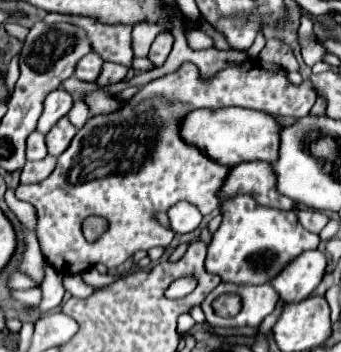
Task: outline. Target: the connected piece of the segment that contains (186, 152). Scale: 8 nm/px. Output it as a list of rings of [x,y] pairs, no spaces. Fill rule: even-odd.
[[[258,57],[246,59],[244,65],[226,67],[210,79],[204,79],[200,69],[194,63],[182,63],[182,67],[176,73],[154,79],[144,87],[140,87],[140,91],[128,101],[128,107],[134,113],[122,113],[120,109],[110,115],[90,117],[86,125],[76,133],[70,147],[58,157],[56,169],[44,181],[32,183],[32,185],[18,185],[16,189],[16,197],[20,201],[32,203],[36,209],[36,217],[38,217],[36,237],[44,259],[60,275],[76,275],[96,263],[104,263],[108,269],[114,269],[140,249],[148,251],[156,245],[168,247],[168,243],[172,241],[175,234],[172,230],[154,223],[154,213],[168,211],[172,205],[180,201],[188,201],[202,215],[210,215],[220,207],[218,197],[214,197],[214,193],[216,189],[222,187],[222,177],[226,177],[226,167],[218,165],[216,161],[210,161],[196,147],[190,147],[180,141],[178,121],[186,113],[200,107],[218,109],[218,107],[232,107],[232,105],[298,119],[310,113],[316,101],[316,93],[310,93],[310,91],[312,89],[308,89],[308,81],[302,85],[294,85],[288,81],[286,69],[282,69],[276,63],[262,61]],[[90,215],[104,217],[109,223],[107,231],[96,240],[96,243],[88,243],[82,235],[82,221]]]

